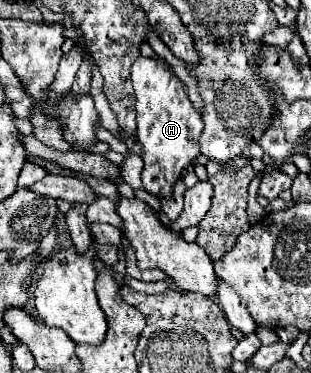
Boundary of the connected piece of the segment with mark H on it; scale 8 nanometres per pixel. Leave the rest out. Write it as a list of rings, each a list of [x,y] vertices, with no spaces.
[[[137,57],[131,67],[137,111],[137,141],[143,145],[143,187],[153,195],[169,195],[173,181],[179,181],[183,167],[199,155],[203,115],[189,101],[181,79],[161,57]]]

